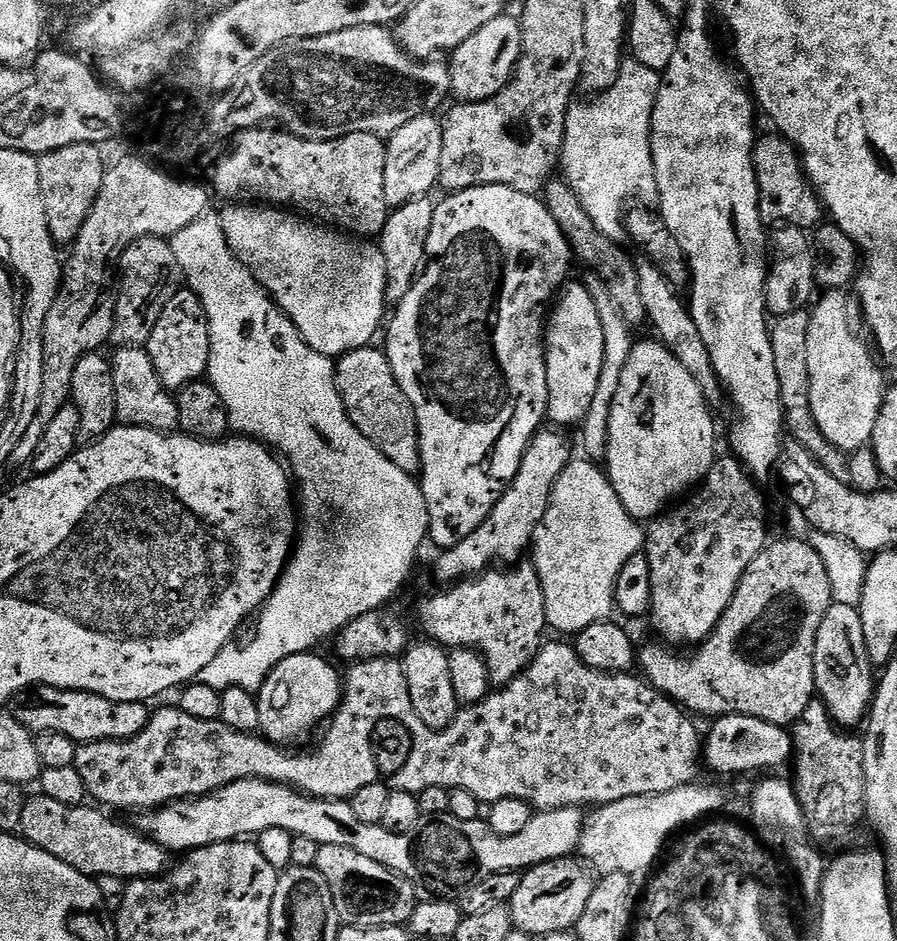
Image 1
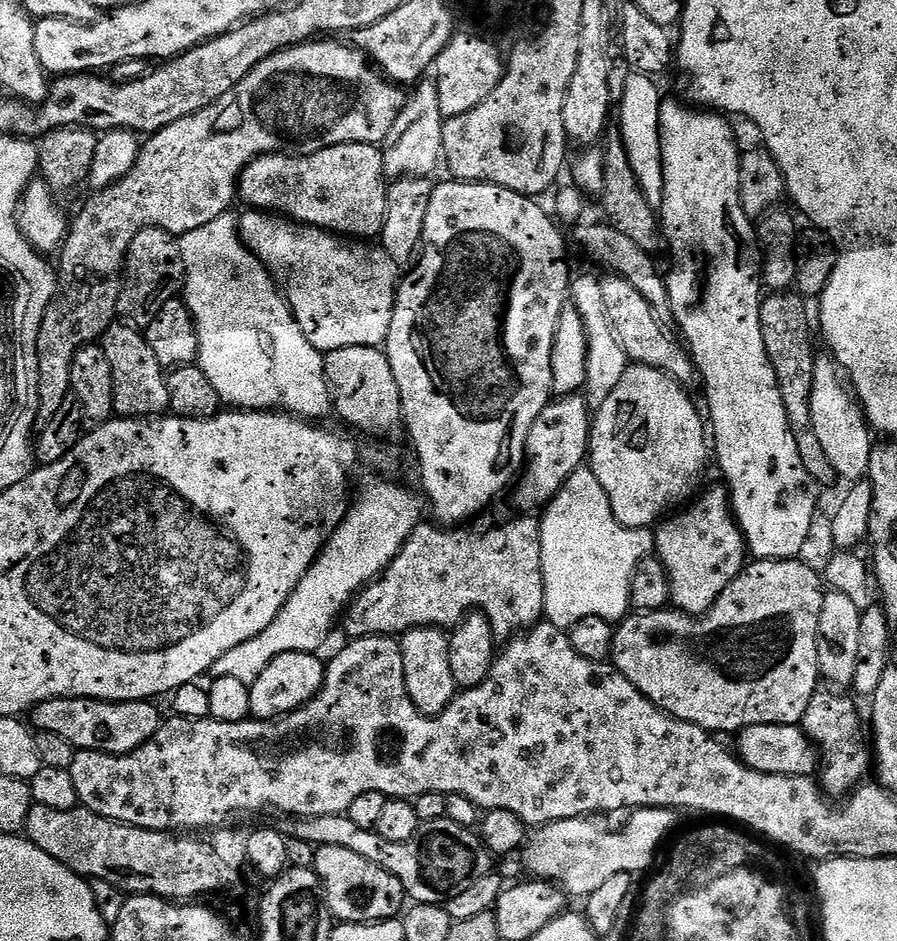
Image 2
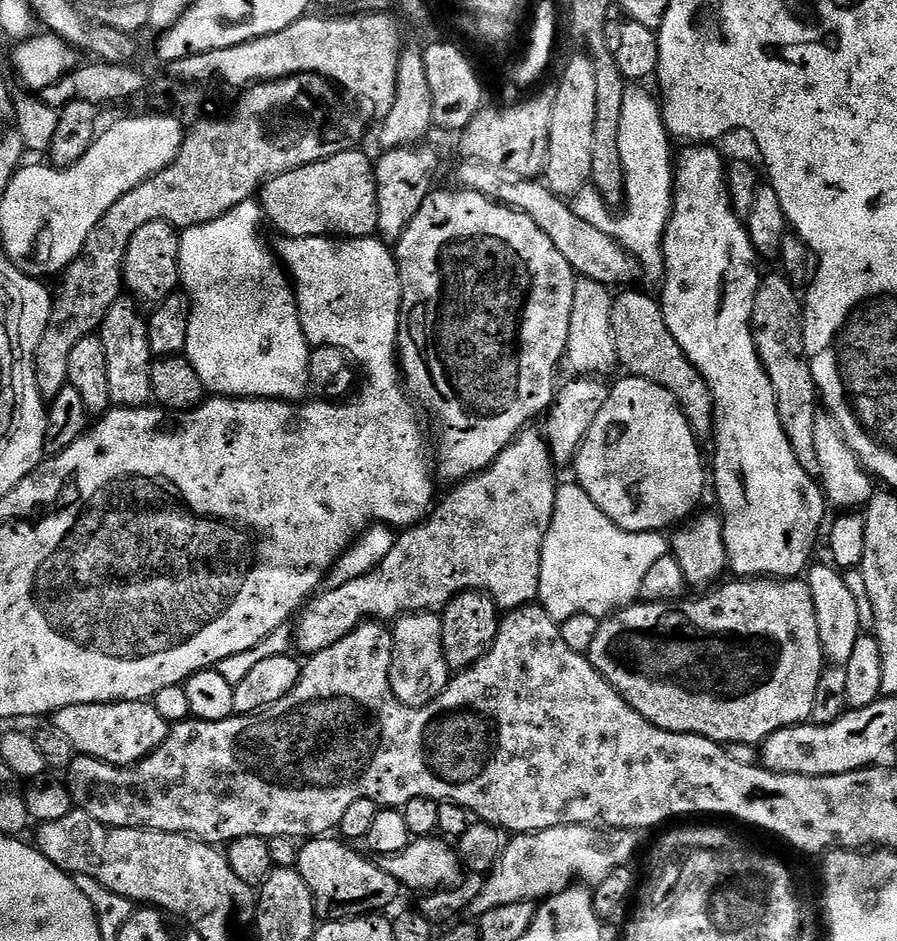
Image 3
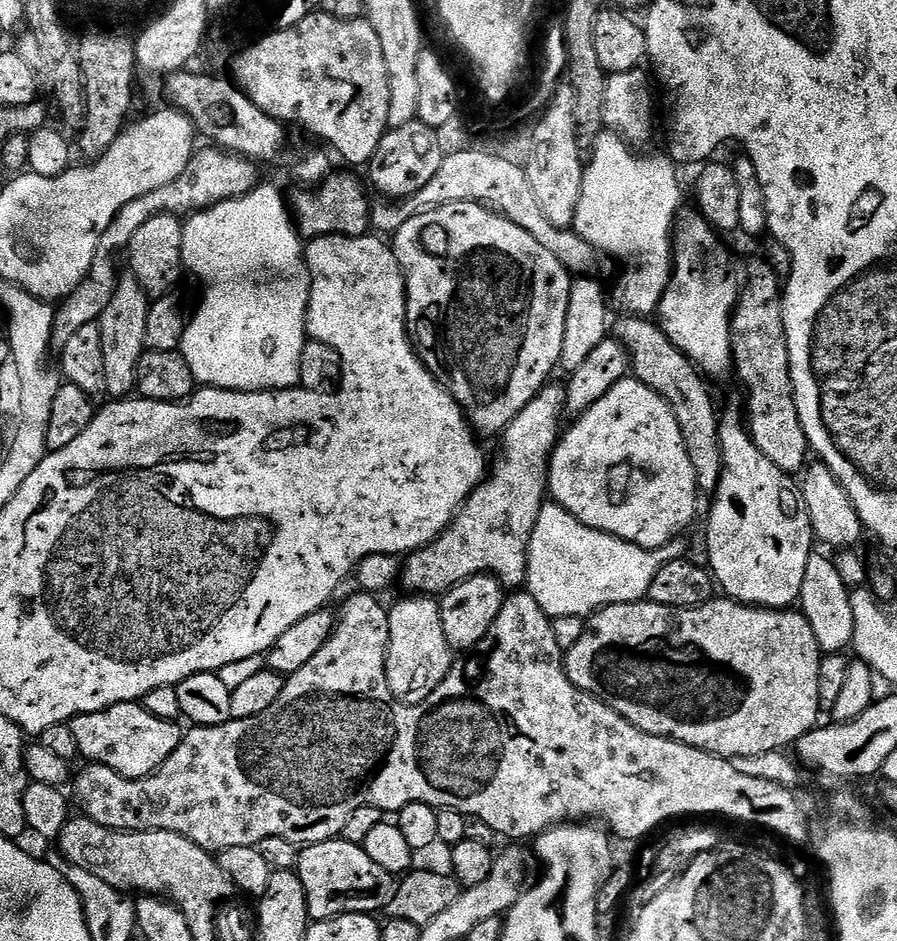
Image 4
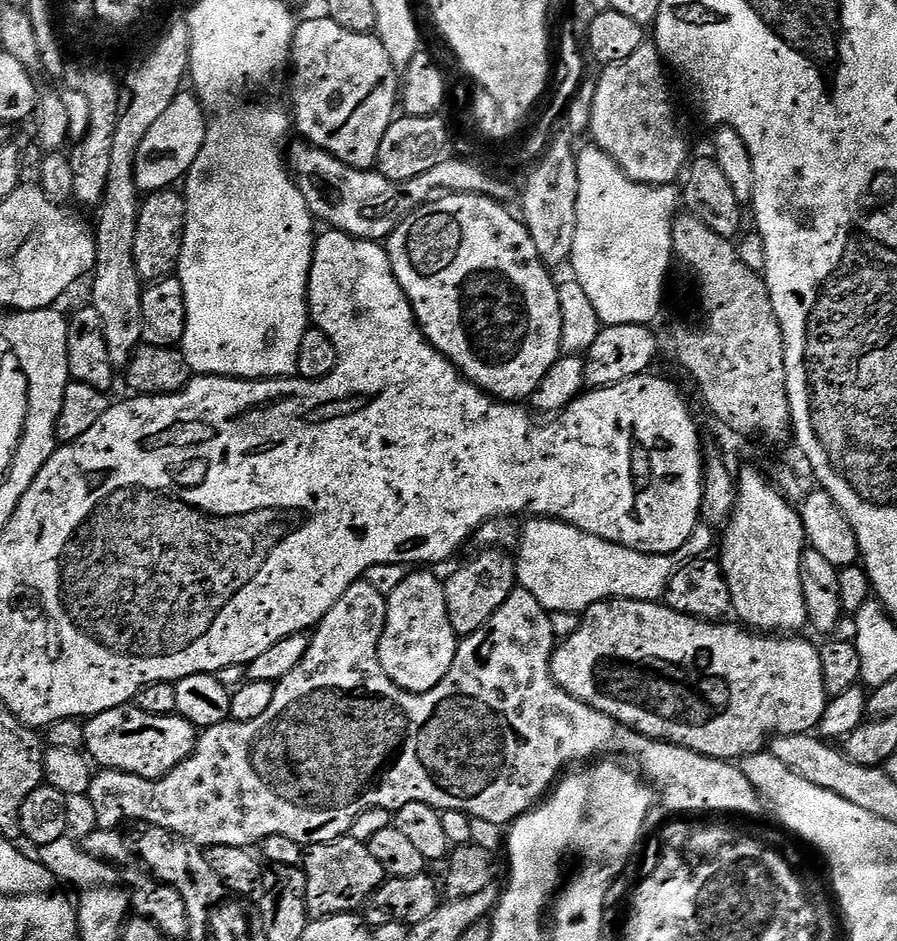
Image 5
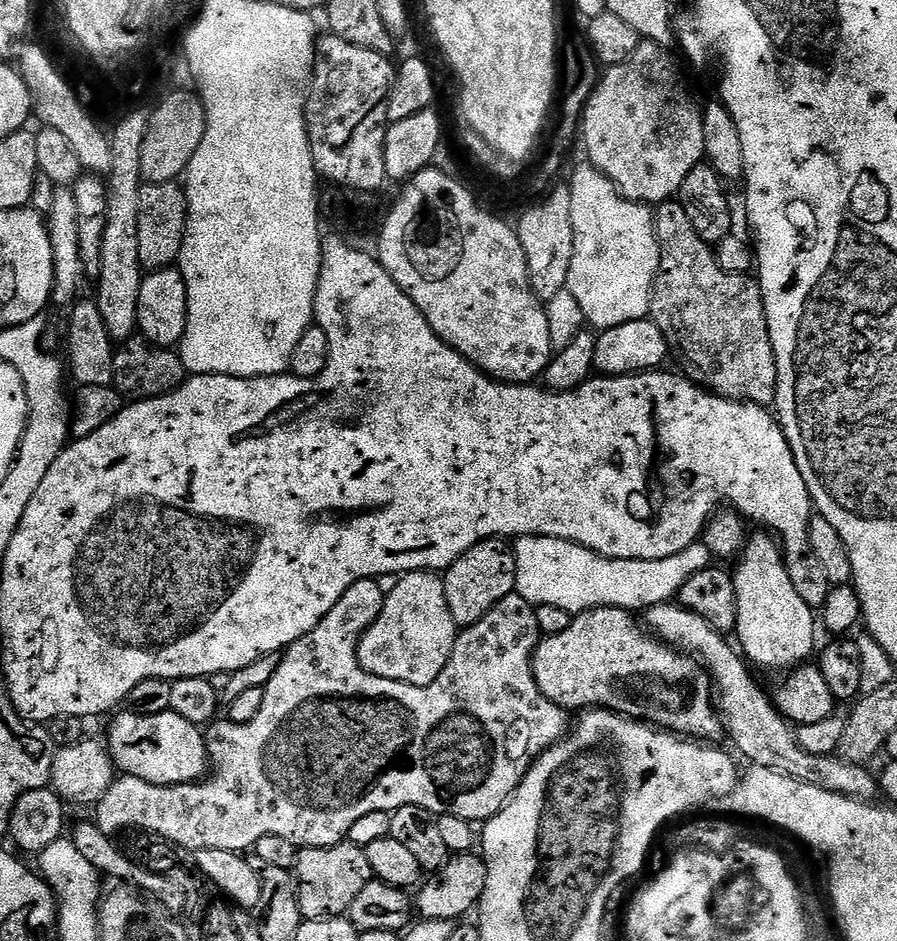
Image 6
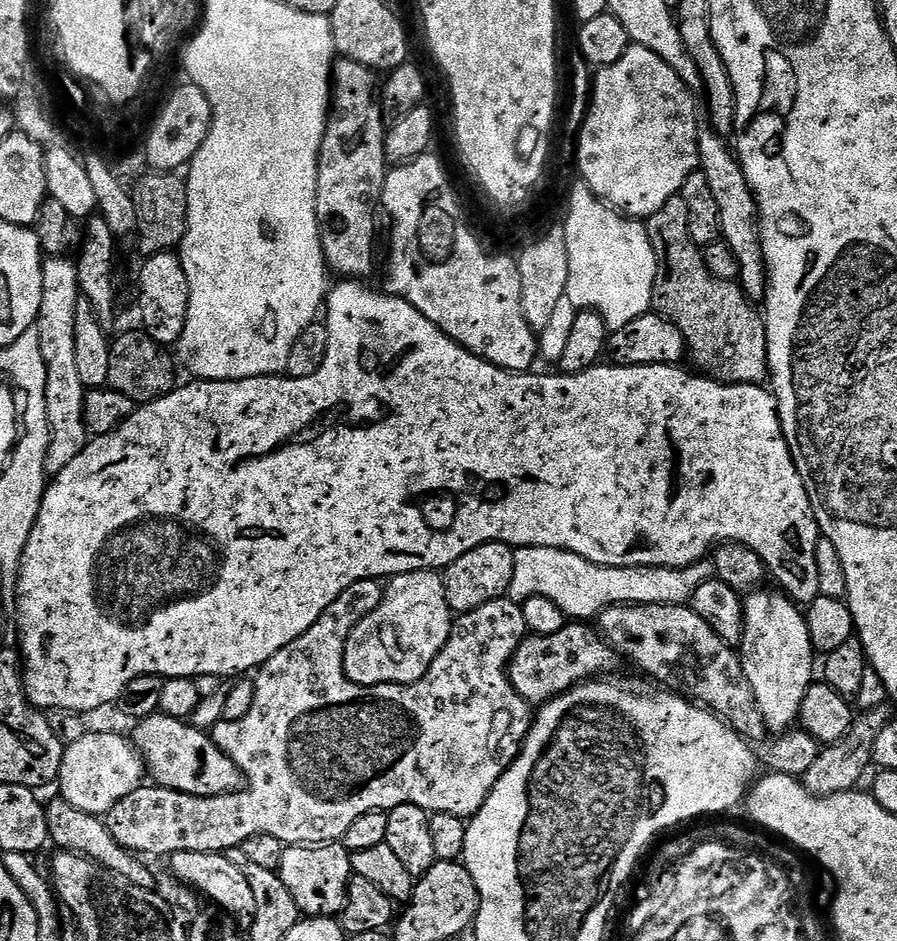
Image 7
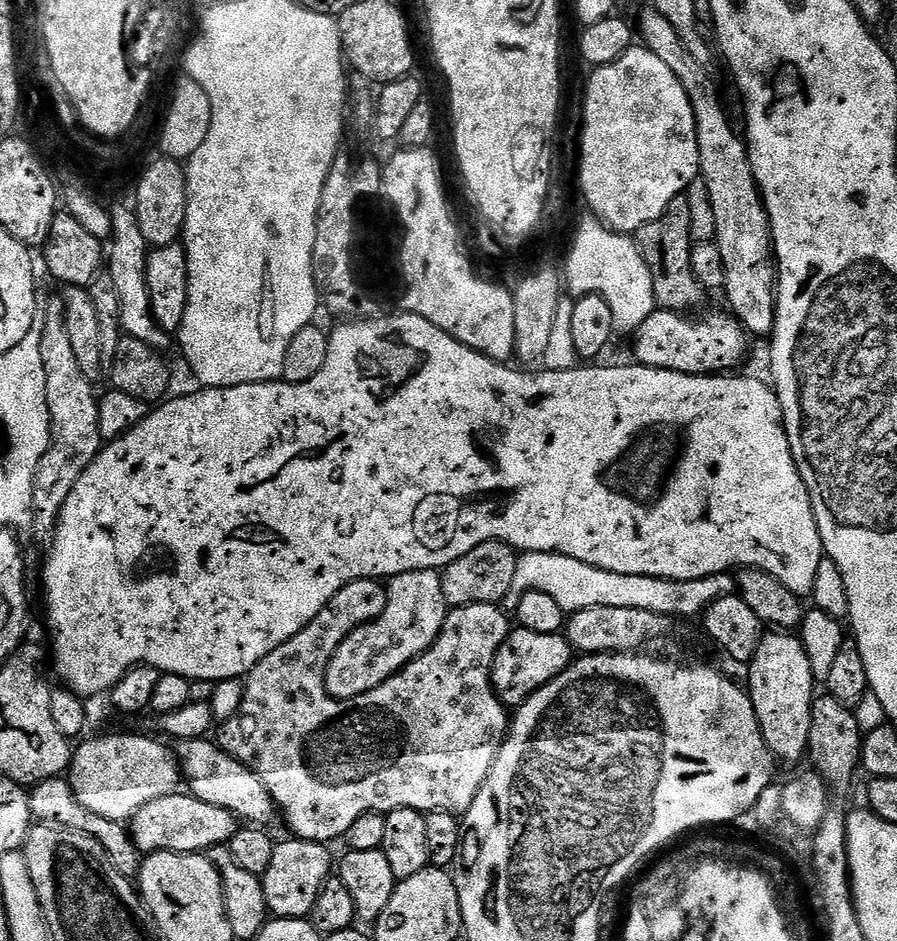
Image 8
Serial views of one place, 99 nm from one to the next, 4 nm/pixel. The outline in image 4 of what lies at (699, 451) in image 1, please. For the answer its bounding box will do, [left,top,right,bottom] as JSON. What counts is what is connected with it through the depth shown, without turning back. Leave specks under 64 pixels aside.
[548,378,698,548]

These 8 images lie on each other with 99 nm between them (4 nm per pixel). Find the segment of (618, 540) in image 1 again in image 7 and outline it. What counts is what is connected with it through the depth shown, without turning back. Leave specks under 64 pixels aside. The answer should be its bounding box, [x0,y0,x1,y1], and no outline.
[511,548,715,622]

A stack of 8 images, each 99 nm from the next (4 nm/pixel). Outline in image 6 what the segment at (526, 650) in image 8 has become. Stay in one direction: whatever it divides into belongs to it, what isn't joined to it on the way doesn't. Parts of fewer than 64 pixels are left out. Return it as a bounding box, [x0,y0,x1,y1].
[532,608,726,742]

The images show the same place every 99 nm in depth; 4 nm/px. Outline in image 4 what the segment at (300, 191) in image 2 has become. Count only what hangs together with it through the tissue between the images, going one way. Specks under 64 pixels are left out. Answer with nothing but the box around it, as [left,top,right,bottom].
[294,172,370,237]

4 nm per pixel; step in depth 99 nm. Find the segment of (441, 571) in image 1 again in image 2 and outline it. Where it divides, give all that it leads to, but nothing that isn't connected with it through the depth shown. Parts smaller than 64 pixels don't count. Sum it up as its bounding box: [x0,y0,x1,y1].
[516,394,593,514]

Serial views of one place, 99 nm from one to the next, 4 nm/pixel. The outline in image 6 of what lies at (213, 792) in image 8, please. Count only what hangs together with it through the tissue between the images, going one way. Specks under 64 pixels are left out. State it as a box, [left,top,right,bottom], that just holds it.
[106,710,209,786]

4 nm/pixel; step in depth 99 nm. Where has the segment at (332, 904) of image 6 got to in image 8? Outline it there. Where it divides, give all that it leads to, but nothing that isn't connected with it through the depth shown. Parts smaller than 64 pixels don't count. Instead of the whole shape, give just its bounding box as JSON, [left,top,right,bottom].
[262,839,334,920]

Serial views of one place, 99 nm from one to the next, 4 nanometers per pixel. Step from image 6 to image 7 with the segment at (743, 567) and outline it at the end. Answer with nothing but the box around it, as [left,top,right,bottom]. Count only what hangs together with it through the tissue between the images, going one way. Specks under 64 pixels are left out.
[738,590,818,732]

